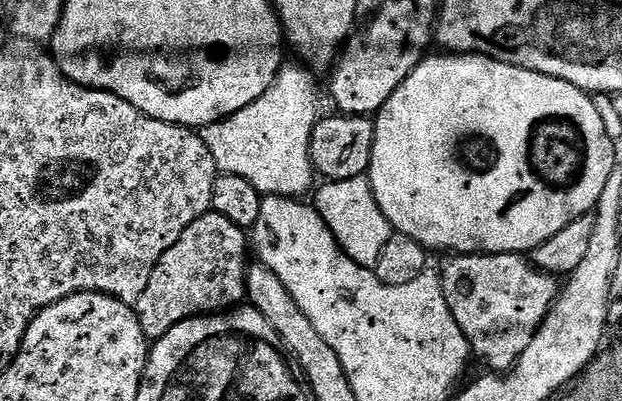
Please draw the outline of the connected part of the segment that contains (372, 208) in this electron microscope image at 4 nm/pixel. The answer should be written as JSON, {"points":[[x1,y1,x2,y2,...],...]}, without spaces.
{"points":[[368,177,326,181,324,185,317,194,315,205,327,228,331,228,331,236,335,236,341,251,351,256,355,264,376,268,379,255,383,253,387,240,391,240,395,231,387,216,383,216,383,208,379,208,375,200,375,192]]}

